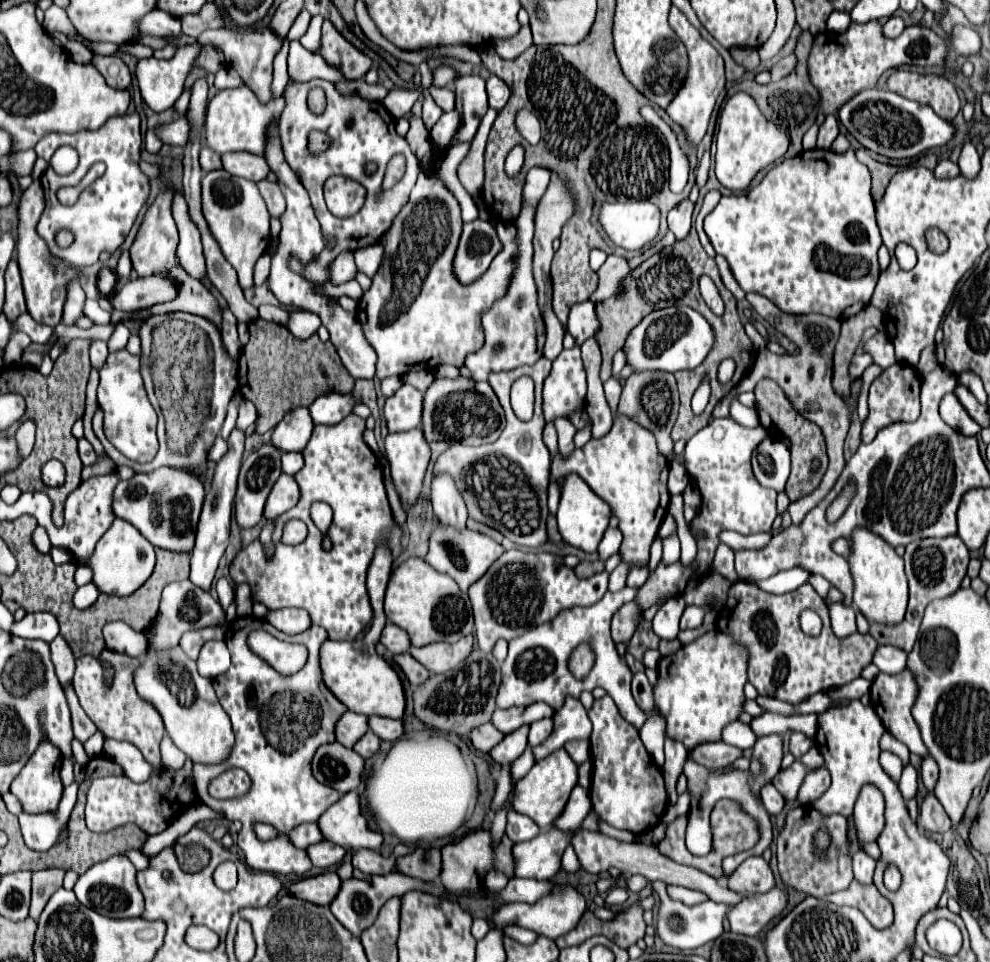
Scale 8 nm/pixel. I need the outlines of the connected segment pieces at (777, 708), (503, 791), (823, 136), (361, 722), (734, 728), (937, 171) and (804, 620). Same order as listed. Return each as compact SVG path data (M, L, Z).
M758 696L758 698L756 698L756 702L758 702L758 704L762 706L762 708L770 710L770 712L778 712L778 714L786 714L786 716L794 714L794 710L792 710L792 706L790 706L790 704L784 704L784 702L776 700L776 698L766 698L766 696Z
M506 766L506 768L502 768L502 774L496 780L496 794L494 794L494 800L492 800L492 810L494 812L508 800L510 790L512 790L512 784L510 784L510 766Z
M834 114L827 115L818 132L818 148L828 150L836 140L836 136L838 136L838 120Z
M346 712L338 724L336 724L336 740L348 748L352 748L360 736L368 732L368 716L356 714L356 712Z
M732 722L732 724L728 724L728 728L724 728L722 740L724 740L726 744L736 746L736 748L750 750L750 748L754 748L754 744L756 744L756 734L752 732L750 724Z
M942 160L938 162L938 166L934 168L934 176L936 178L956 178L960 174L960 168L958 164L950 162L950 160Z
M804 610L800 614L800 628L810 636L818 636L822 630L822 620L814 610Z

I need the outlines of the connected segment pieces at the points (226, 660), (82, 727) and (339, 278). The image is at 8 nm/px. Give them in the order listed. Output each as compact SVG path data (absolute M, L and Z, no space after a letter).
M210 640L198 656L198 672L204 678L216 678L230 668L230 652L224 640Z
M66 688L66 698L70 704L70 712L72 712L72 726L74 726L74 738L78 738L82 744L96 732L96 724L86 716L86 712L82 710L82 706L78 704L78 698L70 688Z
M344 252L342 256L338 256L332 266L330 266L330 282L332 284L342 284L348 282L356 276L356 264L354 264L354 256L352 252Z

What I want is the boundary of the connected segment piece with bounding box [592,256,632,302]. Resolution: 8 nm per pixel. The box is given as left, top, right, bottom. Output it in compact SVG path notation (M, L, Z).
M608 256L608 260L598 270L600 284L598 284L596 292L592 294L592 302L602 302L602 300L608 300L612 296L618 296L622 292L622 282L626 280L626 276L630 272L632 270L624 258Z

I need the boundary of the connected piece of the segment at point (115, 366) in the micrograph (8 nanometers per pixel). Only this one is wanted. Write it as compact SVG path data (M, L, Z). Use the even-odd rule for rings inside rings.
M126 348L108 356L108 362L100 370L98 404L104 410L104 434L106 438L130 460L150 462L158 452L156 440L156 412L148 402L144 382L140 376L140 356L130 354Z

